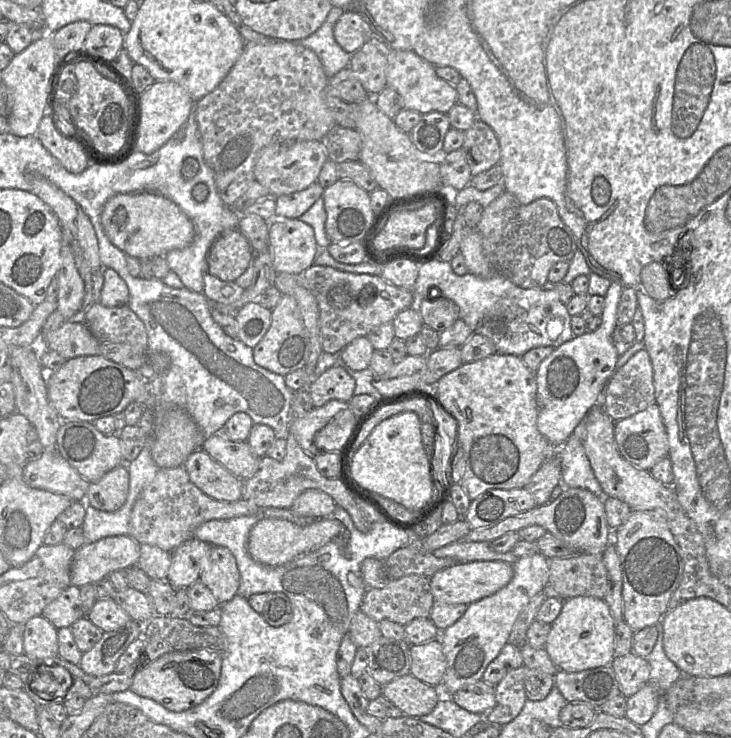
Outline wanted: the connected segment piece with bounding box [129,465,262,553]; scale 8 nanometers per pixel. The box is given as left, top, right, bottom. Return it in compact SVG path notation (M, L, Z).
M183 465L159 469L153 481L144 488L133 506L129 536L139 544L157 546L171 553L191 540L195 529L208 521L250 516L261 510L244 499L236 502L220 502L208 497L190 481Z

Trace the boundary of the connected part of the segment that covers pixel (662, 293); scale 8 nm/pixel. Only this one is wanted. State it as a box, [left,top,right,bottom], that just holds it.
[640,262,677,301]

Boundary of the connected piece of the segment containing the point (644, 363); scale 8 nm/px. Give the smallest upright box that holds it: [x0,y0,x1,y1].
[602,349,654,421]

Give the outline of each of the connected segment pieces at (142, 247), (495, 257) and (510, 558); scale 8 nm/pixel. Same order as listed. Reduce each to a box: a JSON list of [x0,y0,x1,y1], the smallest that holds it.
[[101,192,195,259],[476,191,578,289],[433,541,518,564]]

